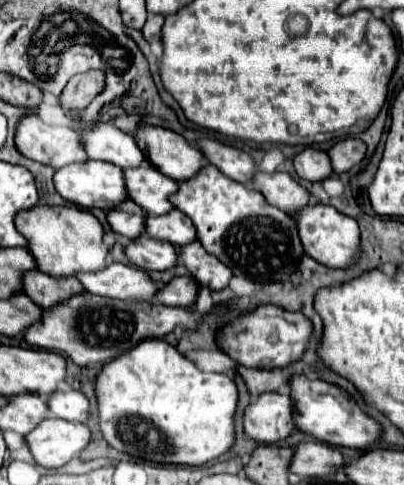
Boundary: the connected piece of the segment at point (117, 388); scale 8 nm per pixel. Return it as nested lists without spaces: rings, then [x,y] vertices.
[[[142,341],[136,349],[106,363],[94,383],[102,437],[118,451],[154,463],[206,465],[234,445],[234,411],[238,391],[224,373],[204,373],[166,341]]]

